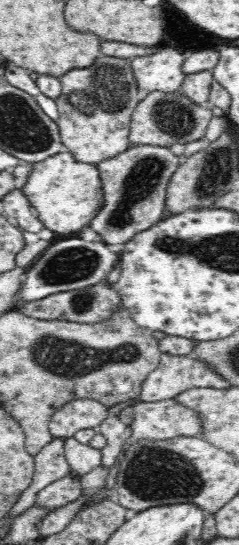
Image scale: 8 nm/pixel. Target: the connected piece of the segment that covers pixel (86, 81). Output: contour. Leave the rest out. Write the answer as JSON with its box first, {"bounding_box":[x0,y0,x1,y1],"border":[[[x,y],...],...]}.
{"bounding_box":[55,54,147,165],"border":[[[102,54],[97,56],[89,67],[71,68],[60,77],[60,82],[62,83],[61,95],[55,99],[58,107],[56,122],[63,145],[69,148],[69,152],[76,161],[98,165],[105,159],[119,155],[119,152],[125,151],[132,145],[128,138],[130,119],[139,102],[145,99],[147,90],[141,90],[137,86],[130,59]]]}

